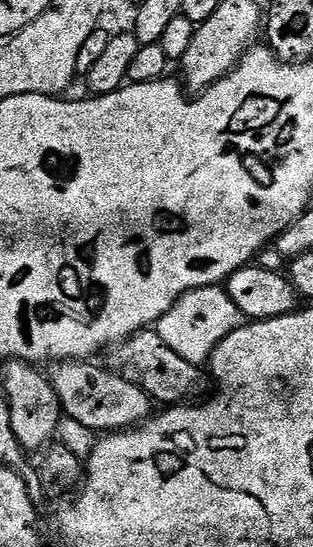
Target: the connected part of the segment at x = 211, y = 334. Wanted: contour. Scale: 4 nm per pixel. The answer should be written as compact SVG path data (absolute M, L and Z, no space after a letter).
M222 285L206 286L200 290L190 290L185 296L161 316L161 320L156 322L153 329L156 334L181 356L181 360L189 360L191 365L202 367L210 363L211 354L229 336L231 332L241 325L241 315L237 304L229 300L226 289Z

